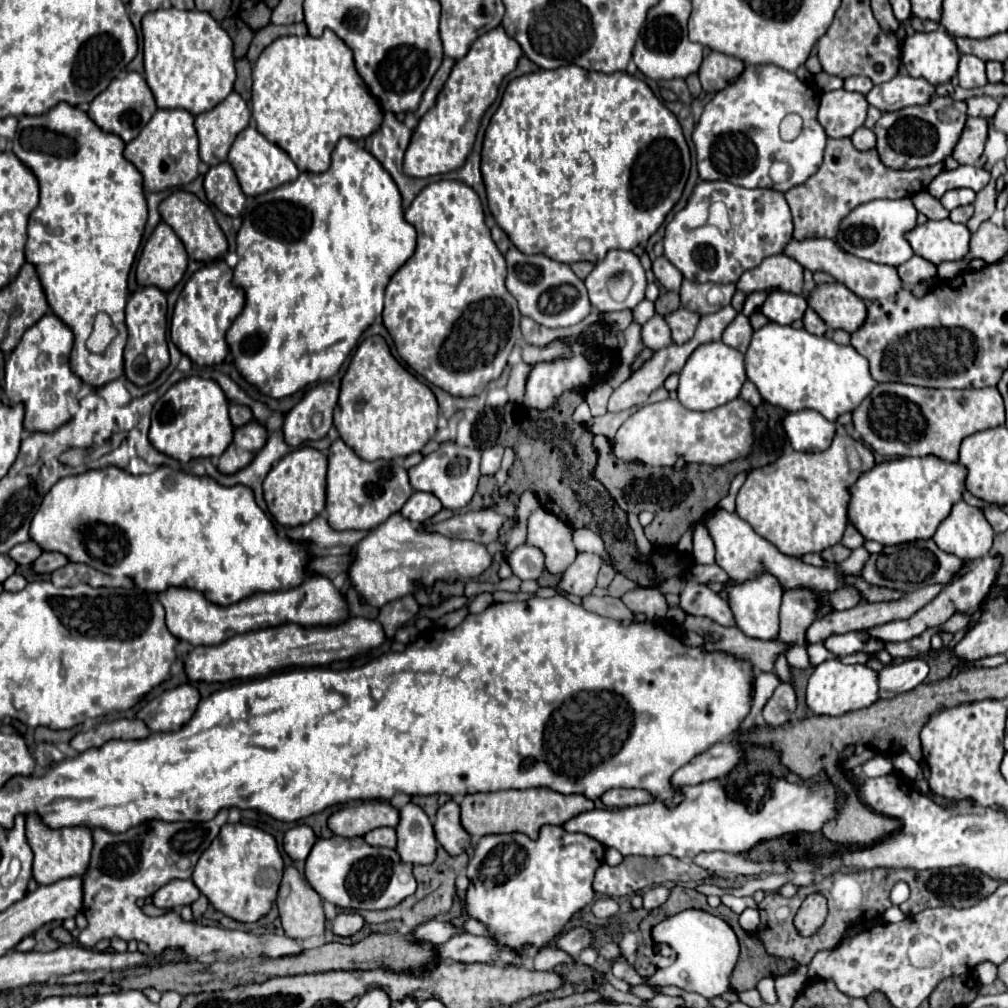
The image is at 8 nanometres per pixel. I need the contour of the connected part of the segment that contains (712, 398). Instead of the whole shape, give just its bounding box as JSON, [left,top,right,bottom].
[678,341,746,411]

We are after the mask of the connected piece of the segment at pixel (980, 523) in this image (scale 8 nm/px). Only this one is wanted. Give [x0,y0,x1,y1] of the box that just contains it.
[932,501,994,559]

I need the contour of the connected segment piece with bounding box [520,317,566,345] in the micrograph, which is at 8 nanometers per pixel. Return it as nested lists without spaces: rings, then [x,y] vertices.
[[[524,317],[522,323],[520,323],[520,329],[522,329],[522,335],[524,339],[530,343],[530,345],[548,345],[552,343],[554,339],[558,337],[564,337],[564,329],[548,329],[548,327],[542,327],[538,325],[536,321]]]

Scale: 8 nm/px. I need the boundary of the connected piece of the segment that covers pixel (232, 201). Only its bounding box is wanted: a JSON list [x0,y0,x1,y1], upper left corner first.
[204,163,246,217]

